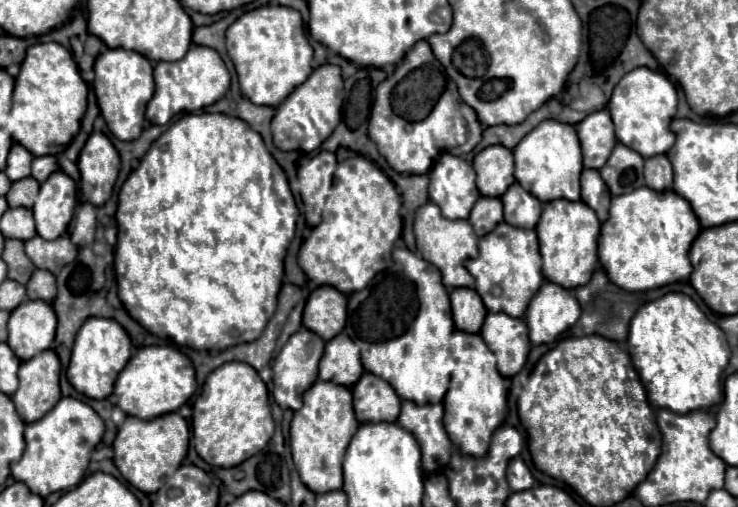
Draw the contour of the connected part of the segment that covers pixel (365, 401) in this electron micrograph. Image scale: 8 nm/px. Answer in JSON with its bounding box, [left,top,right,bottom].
[351,373,401,421]

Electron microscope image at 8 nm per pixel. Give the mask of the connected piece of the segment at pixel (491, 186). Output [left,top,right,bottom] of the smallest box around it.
[473,145,515,197]

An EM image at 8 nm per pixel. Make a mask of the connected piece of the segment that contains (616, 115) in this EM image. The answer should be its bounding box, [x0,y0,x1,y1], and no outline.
[607,67,677,159]

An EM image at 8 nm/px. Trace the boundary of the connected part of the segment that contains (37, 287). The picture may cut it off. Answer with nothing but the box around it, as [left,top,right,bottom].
[27,269,57,301]

